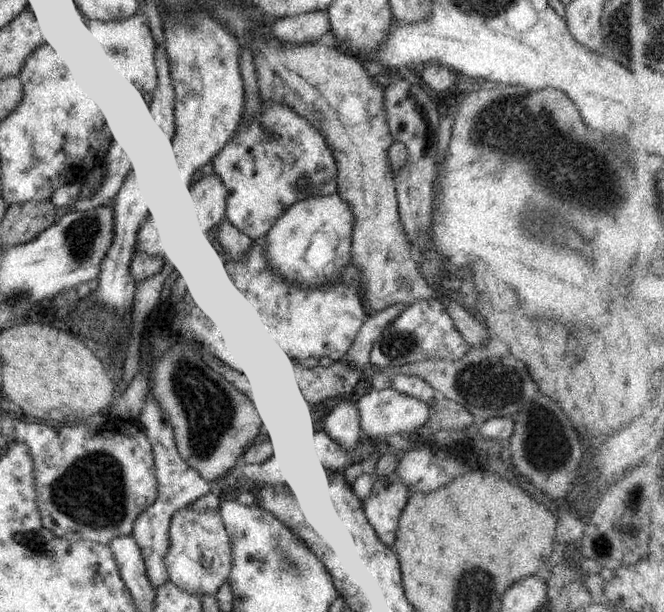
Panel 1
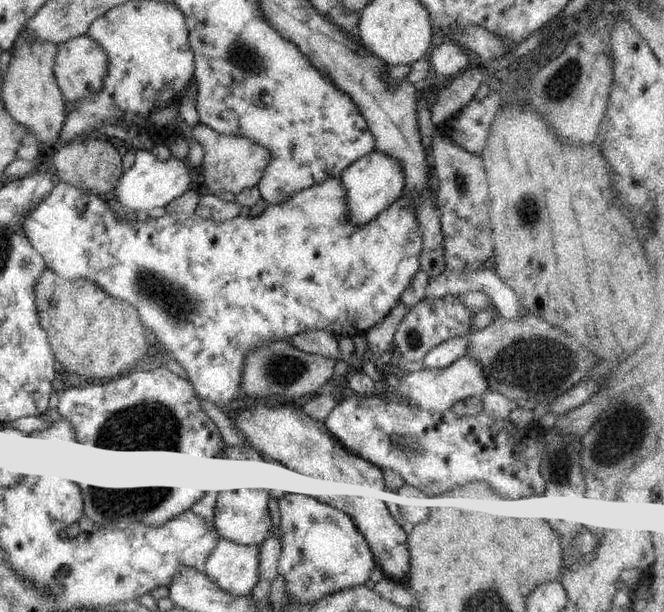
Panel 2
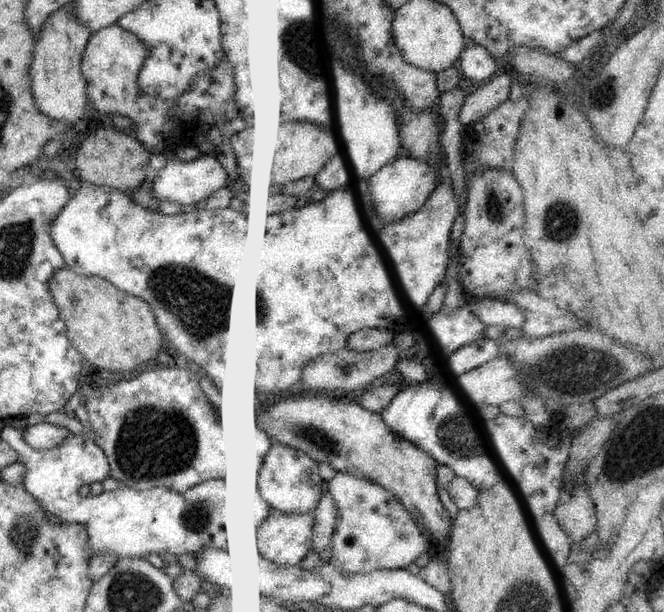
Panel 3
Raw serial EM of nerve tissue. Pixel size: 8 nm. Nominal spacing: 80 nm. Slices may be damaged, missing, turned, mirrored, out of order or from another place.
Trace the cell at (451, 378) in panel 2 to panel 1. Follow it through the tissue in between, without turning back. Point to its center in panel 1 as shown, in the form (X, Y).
(381, 412)

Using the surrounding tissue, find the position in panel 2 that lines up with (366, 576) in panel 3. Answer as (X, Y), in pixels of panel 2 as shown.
(323, 592)

